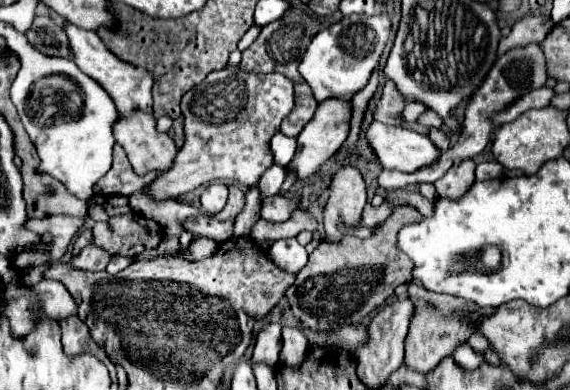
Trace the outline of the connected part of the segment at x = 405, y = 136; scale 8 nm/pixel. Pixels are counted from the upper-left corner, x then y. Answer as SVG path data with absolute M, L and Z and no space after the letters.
M371 122L365 138L381 166L399 172L415 172L441 154L427 136L383 122Z

